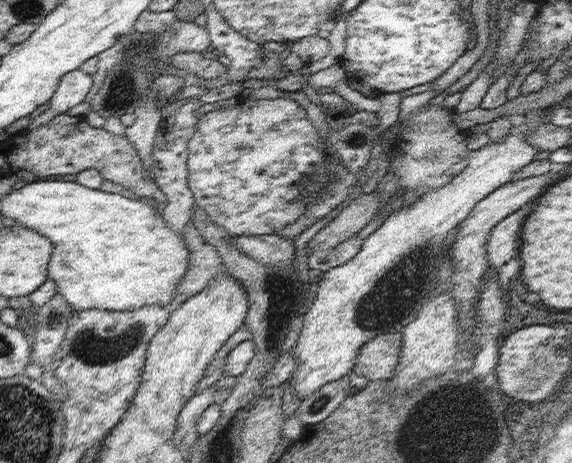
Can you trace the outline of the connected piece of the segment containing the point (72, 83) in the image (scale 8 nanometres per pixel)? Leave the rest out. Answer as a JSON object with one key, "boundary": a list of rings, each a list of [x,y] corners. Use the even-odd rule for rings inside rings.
{"boundary":[[[80,67],[70,71],[60,78],[59,85],[49,100],[50,108],[57,111],[57,115],[67,113],[71,107],[83,102],[89,89],[93,87],[93,76]]]}

